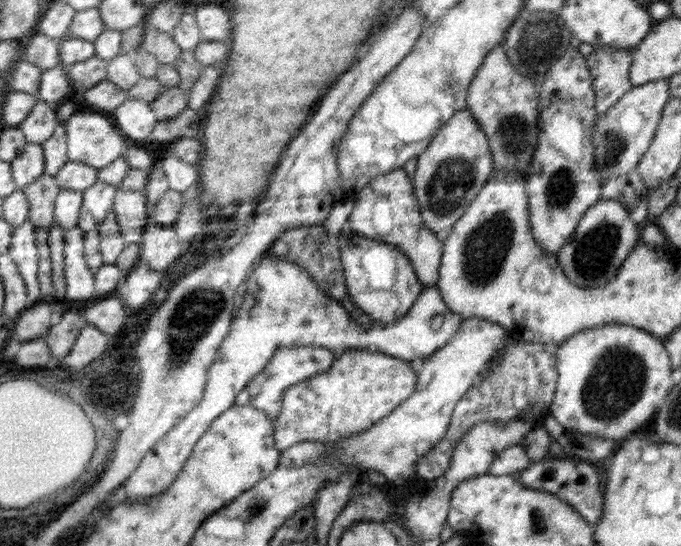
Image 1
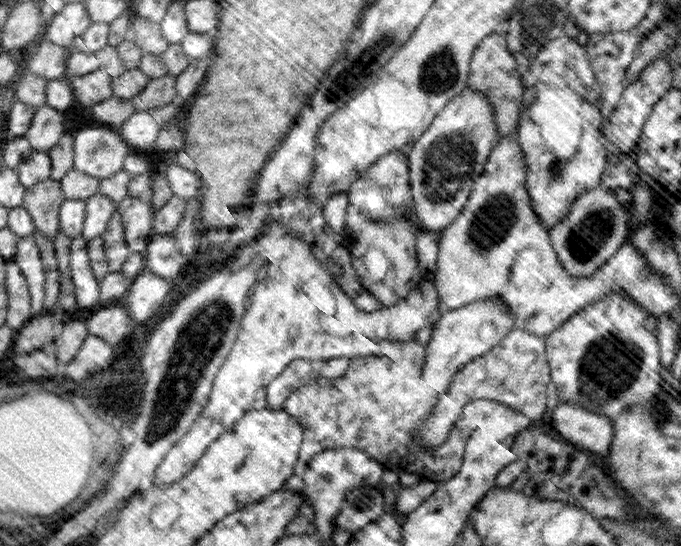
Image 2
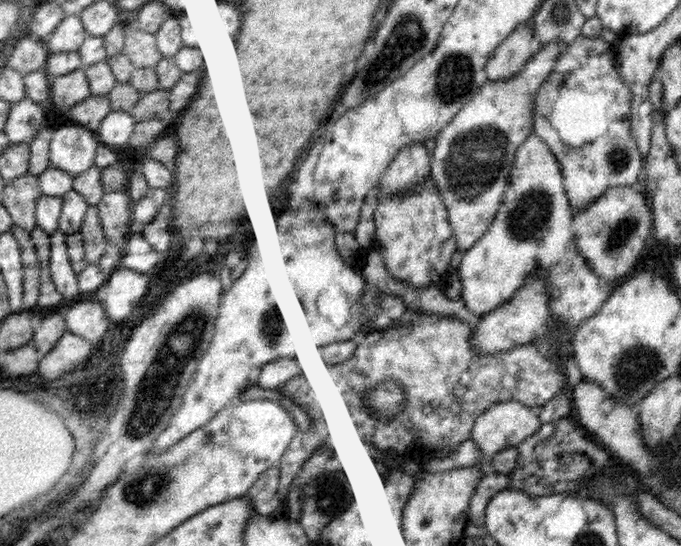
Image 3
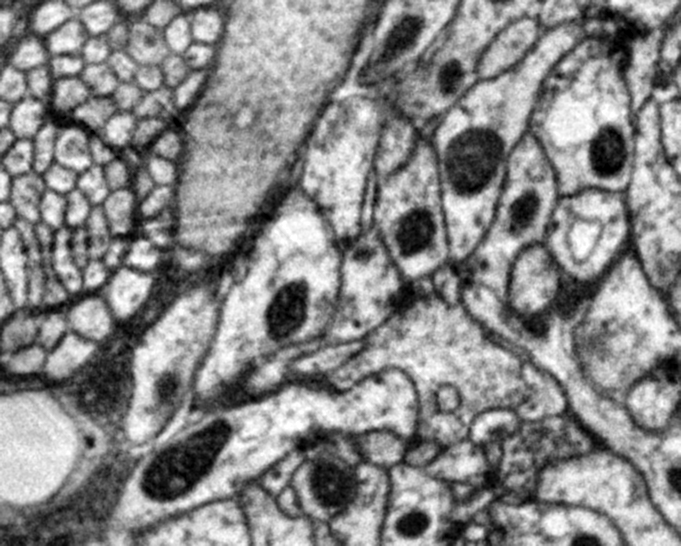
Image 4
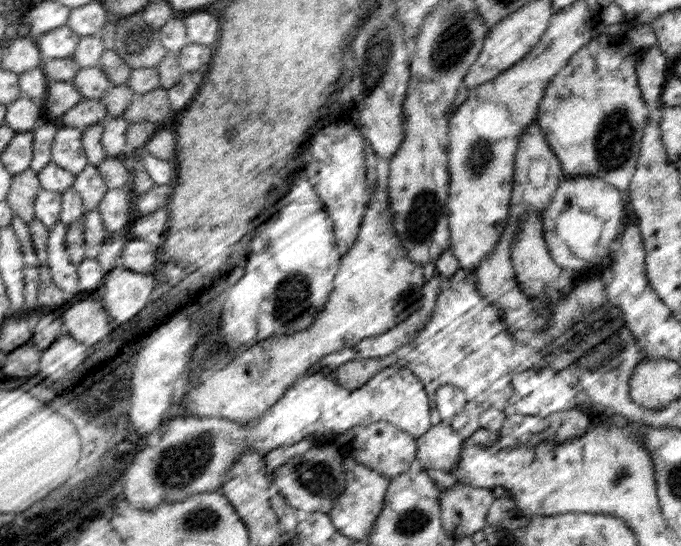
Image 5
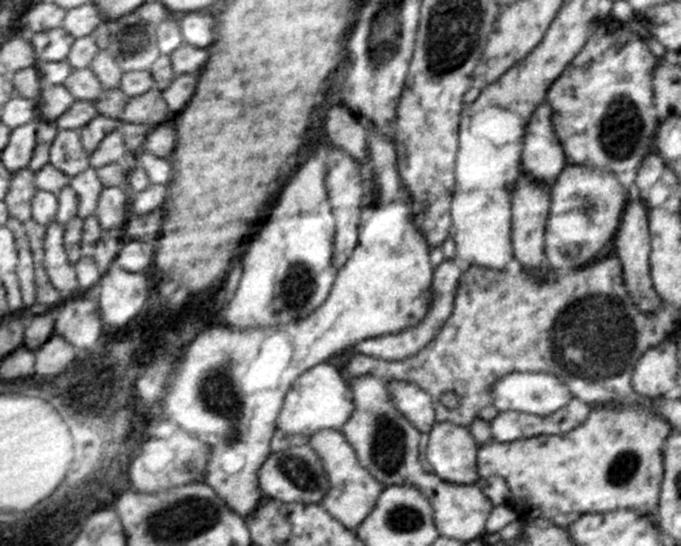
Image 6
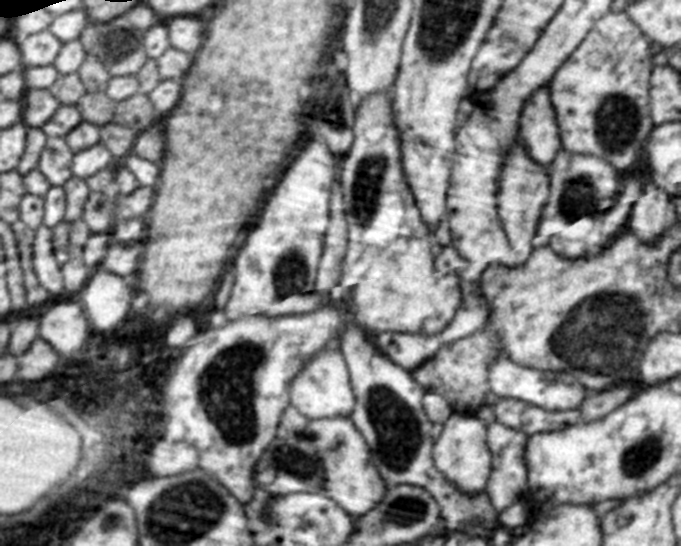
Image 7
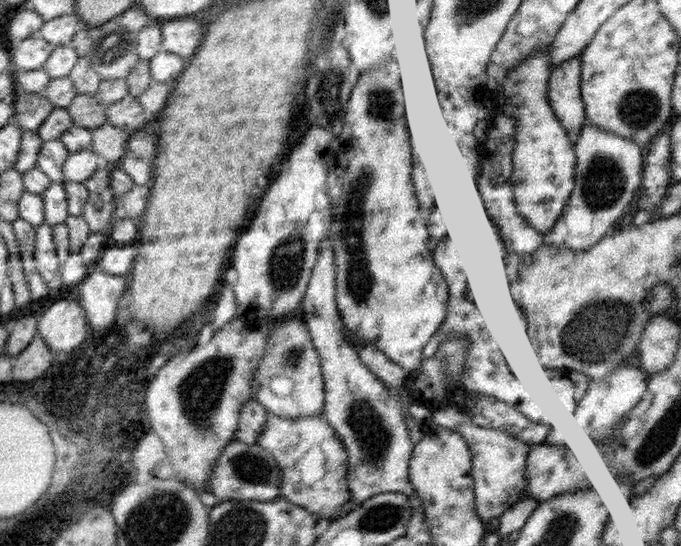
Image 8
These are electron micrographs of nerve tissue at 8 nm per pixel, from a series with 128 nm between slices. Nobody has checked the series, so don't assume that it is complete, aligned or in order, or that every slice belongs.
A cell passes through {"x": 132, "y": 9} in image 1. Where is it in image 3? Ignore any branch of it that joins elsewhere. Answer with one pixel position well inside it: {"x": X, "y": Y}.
{"x": 99, "y": 19}

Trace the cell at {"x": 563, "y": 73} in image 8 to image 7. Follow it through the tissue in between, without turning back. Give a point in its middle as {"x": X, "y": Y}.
{"x": 538, "y": 126}

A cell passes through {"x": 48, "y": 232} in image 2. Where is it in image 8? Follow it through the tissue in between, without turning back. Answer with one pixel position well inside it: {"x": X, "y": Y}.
{"x": 11, "y": 188}

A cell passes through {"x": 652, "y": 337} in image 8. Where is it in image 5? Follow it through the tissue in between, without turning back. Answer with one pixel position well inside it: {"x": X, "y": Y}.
{"x": 655, "y": 383}

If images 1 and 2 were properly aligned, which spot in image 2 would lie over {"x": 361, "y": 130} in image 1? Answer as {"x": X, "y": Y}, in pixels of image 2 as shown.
{"x": 352, "y": 121}

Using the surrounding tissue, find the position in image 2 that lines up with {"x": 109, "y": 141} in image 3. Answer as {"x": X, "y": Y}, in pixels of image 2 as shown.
{"x": 127, "y": 147}

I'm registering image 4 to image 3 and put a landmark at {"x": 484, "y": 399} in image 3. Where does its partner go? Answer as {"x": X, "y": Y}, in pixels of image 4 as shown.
{"x": 473, "y": 403}

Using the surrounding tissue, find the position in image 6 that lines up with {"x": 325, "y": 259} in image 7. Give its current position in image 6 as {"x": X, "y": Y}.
{"x": 334, "y": 255}

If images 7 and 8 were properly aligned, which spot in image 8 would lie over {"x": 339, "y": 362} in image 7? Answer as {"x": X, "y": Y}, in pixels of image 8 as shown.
{"x": 315, "y": 372}

